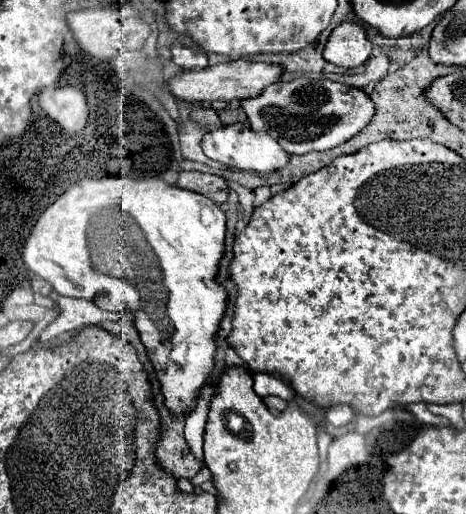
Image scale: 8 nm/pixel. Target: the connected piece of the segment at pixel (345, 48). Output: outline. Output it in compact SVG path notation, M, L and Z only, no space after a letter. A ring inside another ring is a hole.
M347 19L331 31L323 57L339 67L359 67L369 59L371 49L373 45L367 39L365 27Z

